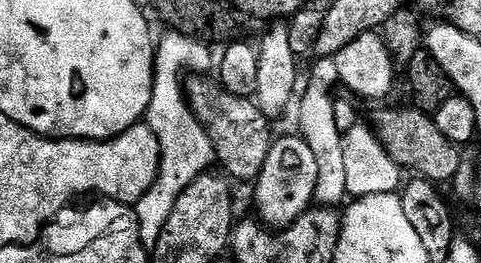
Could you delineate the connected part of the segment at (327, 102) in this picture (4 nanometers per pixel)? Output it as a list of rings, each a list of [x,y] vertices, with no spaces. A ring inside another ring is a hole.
[[[321,57],[313,67],[313,80],[301,99],[301,128],[299,134],[302,139],[311,145],[311,154],[319,165],[319,181],[315,185],[314,200],[320,206],[330,209],[336,208],[336,203],[346,202],[348,191],[346,184],[346,171],[343,162],[343,127],[337,124],[337,111],[333,108],[333,99],[329,94],[333,86],[338,86],[338,69],[336,58]]]

